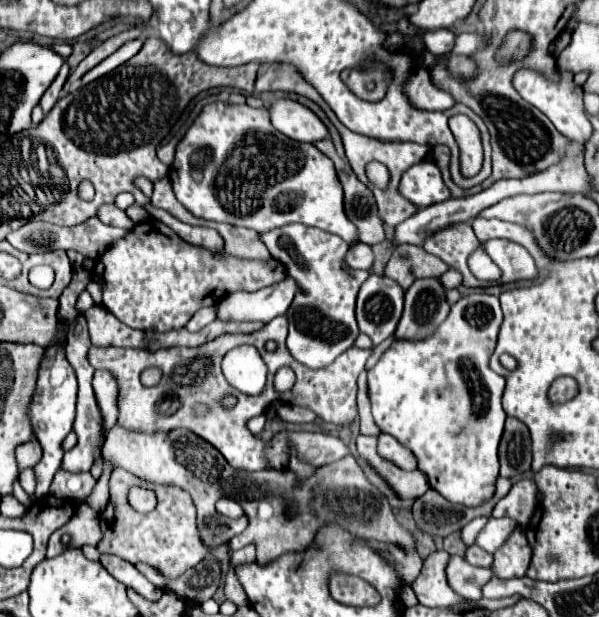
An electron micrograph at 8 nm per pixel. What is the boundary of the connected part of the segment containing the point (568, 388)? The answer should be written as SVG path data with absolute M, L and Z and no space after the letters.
M562 376L562 378L558 378L558 380L552 382L548 394L550 394L552 402L572 400L578 394L578 382L574 378L570 378L570 376Z

